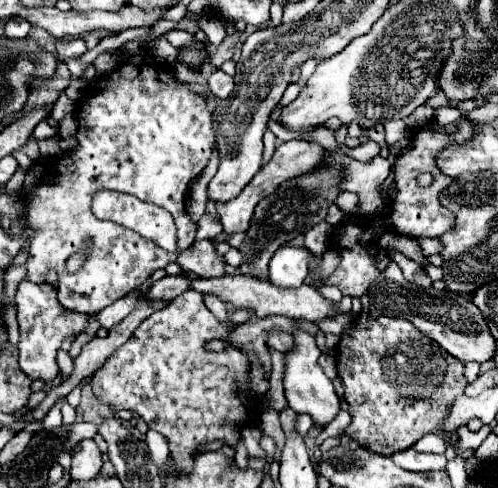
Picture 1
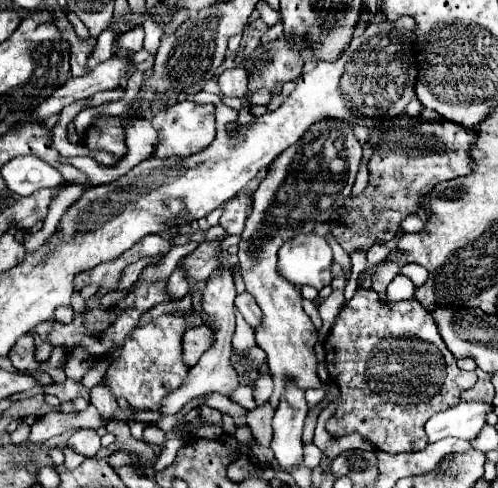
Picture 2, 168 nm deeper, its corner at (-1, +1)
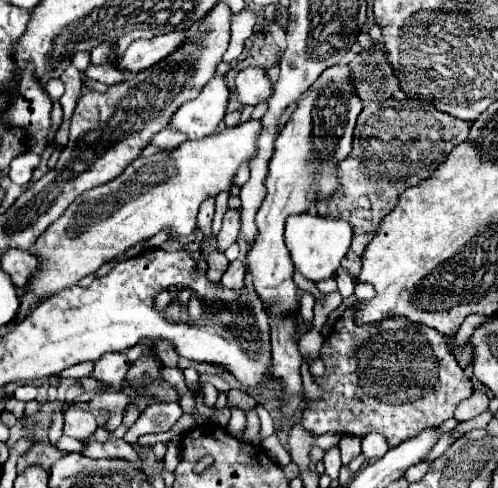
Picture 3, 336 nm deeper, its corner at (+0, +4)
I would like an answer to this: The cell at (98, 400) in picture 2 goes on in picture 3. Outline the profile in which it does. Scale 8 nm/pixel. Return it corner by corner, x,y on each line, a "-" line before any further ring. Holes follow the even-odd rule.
110,352
106,356
102,356
102,360
96,362
94,366
94,376
98,380
104,380
104,382
110,382
112,388
110,392
118,390
120,388
120,382
122,378
126,376
126,368
130,368
130,360
126,354
122,352

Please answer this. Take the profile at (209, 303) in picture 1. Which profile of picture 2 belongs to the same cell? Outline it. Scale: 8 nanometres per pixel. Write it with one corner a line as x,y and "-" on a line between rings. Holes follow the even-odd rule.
175,269
173,275
169,277
169,281
167,281
167,293
173,299
183,299
189,293
189,281
187,281
187,277
179,269

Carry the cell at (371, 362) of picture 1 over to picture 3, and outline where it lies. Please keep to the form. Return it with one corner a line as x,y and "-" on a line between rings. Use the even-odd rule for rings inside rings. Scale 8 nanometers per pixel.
346,310
324,340
320,358
324,362
324,376
314,378
314,382
322,388
322,396
304,402
302,406
302,426
314,436
334,432
362,438
368,432
380,432
394,448
400,442
418,436
422,430
440,426
444,420
452,418
456,406
472,394
472,382
448,352
444,336
434,332
434,328
414,324
402,316
390,316
376,324
358,326
352,320
352,312

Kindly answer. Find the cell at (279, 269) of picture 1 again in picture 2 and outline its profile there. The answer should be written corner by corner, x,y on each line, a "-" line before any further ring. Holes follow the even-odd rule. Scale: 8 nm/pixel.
315,233
297,235
279,249
277,269
293,285
311,285
323,289
331,283
331,247
327,239

